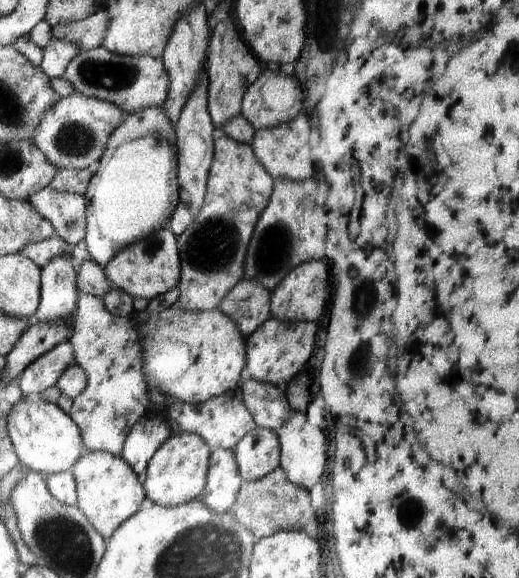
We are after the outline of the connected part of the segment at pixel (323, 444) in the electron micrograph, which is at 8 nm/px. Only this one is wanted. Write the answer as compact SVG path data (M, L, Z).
M290 410L288 420L276 431L280 446L280 467L285 471L287 480L303 486L308 491L314 484L317 484L325 472L325 464L327 464L327 440L323 436L323 432L317 426L311 426L307 422L305 413Z

